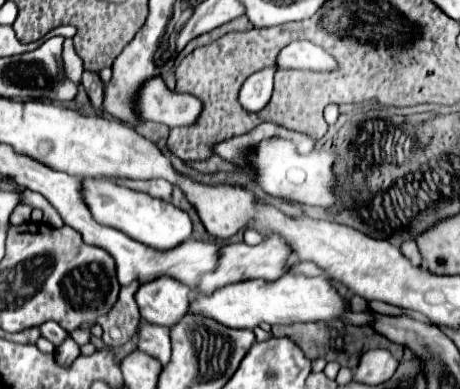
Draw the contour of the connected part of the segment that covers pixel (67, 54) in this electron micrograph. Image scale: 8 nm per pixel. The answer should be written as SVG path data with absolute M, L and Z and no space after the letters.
M65 39L61 57L63 57L63 73L65 73L65 77L69 81L73 81L73 83L79 83L81 81L81 73L83 73L83 63L81 63L79 55L75 53L71 39Z

